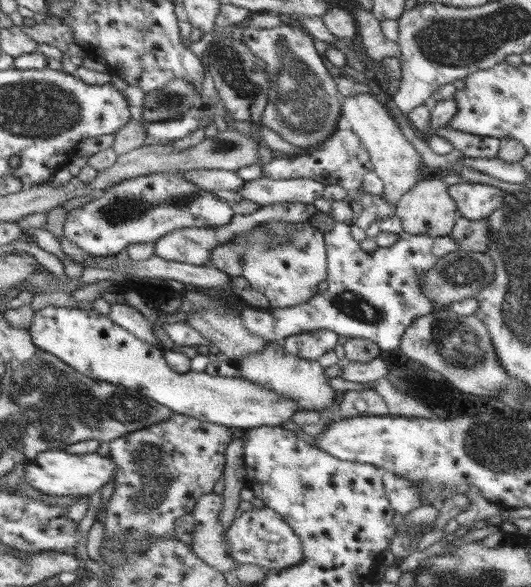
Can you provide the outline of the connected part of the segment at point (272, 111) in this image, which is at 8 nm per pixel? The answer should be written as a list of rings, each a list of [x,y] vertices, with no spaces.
[[[284,19],[274,29],[245,24],[242,38],[252,53],[266,62],[266,72],[272,84],[272,92],[268,95],[268,103],[260,119],[261,125],[302,149],[324,145],[322,142],[338,130],[344,101],[344,96],[338,92],[336,82],[314,47],[312,38],[309,32],[292,19]]]

